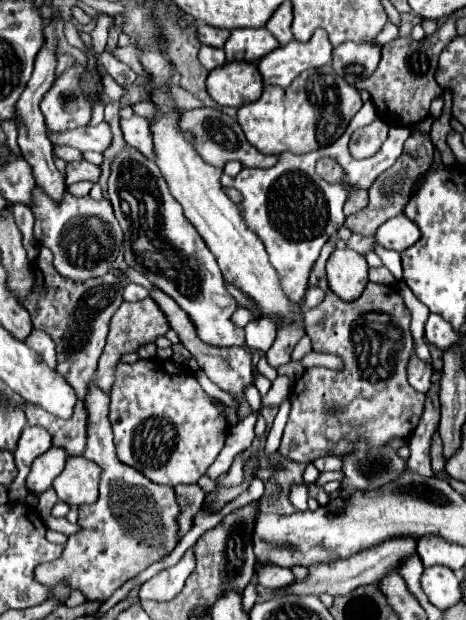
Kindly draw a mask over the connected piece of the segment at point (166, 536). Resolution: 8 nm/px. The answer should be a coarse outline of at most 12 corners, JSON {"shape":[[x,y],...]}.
{"shape":[[88,384],[84,458],[100,496],[40,564],[106,600],[178,544],[174,488],[118,460],[110,394]]}

